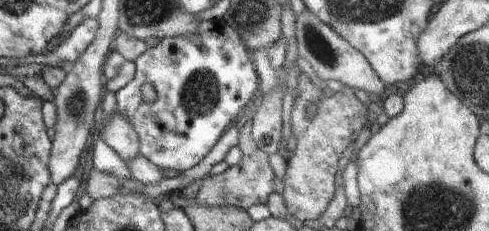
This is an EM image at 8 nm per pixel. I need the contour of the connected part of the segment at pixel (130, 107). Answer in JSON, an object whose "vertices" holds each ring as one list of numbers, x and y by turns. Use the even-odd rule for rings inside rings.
{"vertices":[[223,19,199,22,195,36,161,38,157,46,145,50,134,62,135,78,115,93,116,112,125,114,137,132,139,155,163,170,179,173,196,166,231,128,231,122,237,119,251,98,260,93,251,52],[145,83,153,84,155,88,157,98,153,102,143,100,141,86]]}

